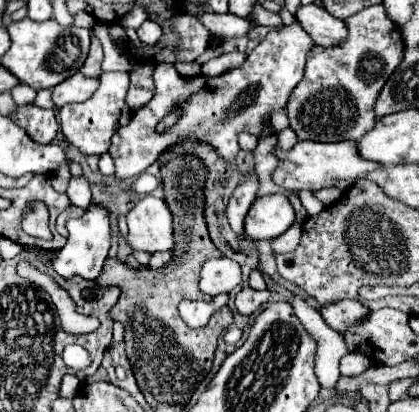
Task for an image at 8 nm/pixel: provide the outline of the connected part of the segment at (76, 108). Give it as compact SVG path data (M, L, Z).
M102 72L100 88L80 104L66 104L60 108L60 126L66 140L76 146L84 156L100 156L108 152L110 138L118 126L126 124L132 116L132 110L126 106L126 90L128 90L128 74L126 72Z

